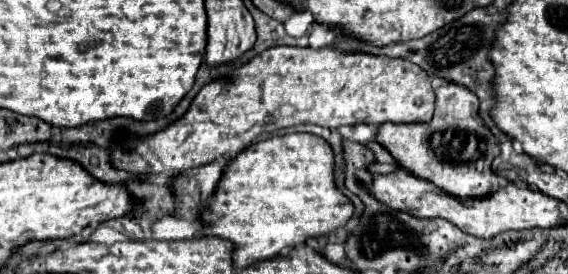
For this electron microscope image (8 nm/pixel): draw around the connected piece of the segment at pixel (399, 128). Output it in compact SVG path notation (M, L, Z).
M448 83L436 87L436 111L430 123L386 123L380 127L378 143L382 143L404 169L432 181L458 199L492 195L500 189L500 177L490 167L500 153L500 145L478 115L478 107L478 97L464 85Z

